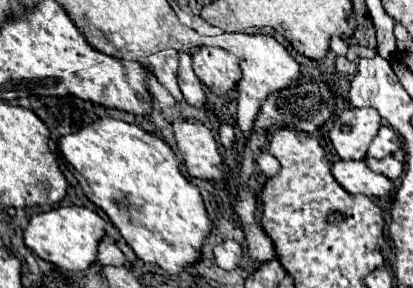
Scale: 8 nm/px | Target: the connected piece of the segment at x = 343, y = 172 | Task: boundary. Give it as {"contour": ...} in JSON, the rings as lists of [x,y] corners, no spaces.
{"contour":[[[336,160],[330,166],[330,170],[336,182],[350,194],[364,194],[368,198],[380,198],[380,196],[386,196],[394,188],[394,184],[386,176],[372,172],[364,164],[364,160],[360,162]]]}

